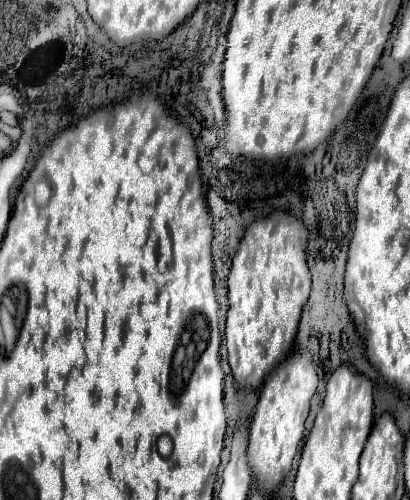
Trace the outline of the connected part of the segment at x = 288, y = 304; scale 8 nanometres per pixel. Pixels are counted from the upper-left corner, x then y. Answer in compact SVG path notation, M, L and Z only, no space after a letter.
M283 212L255 220L239 244L227 280L229 312L225 328L229 364L239 388L259 388L293 346L301 310L311 288L305 252L305 224L293 214Z

